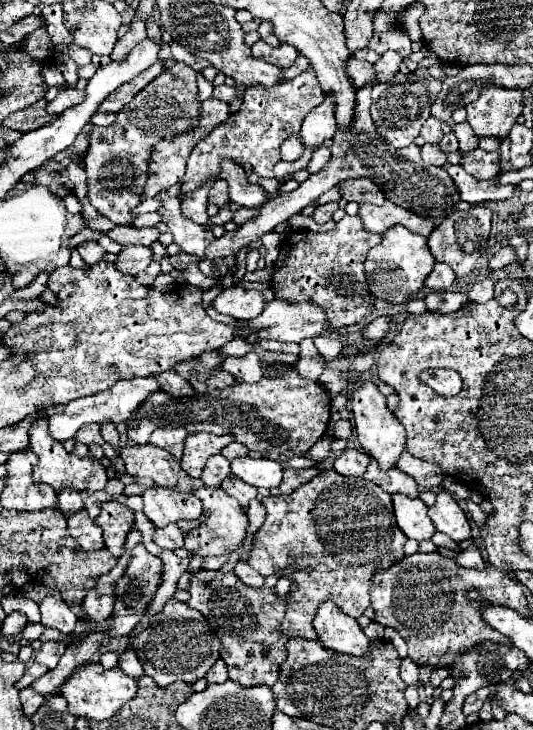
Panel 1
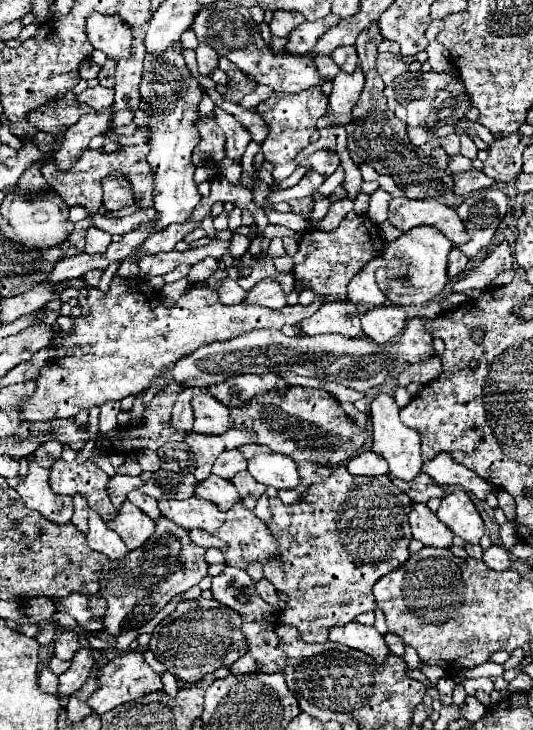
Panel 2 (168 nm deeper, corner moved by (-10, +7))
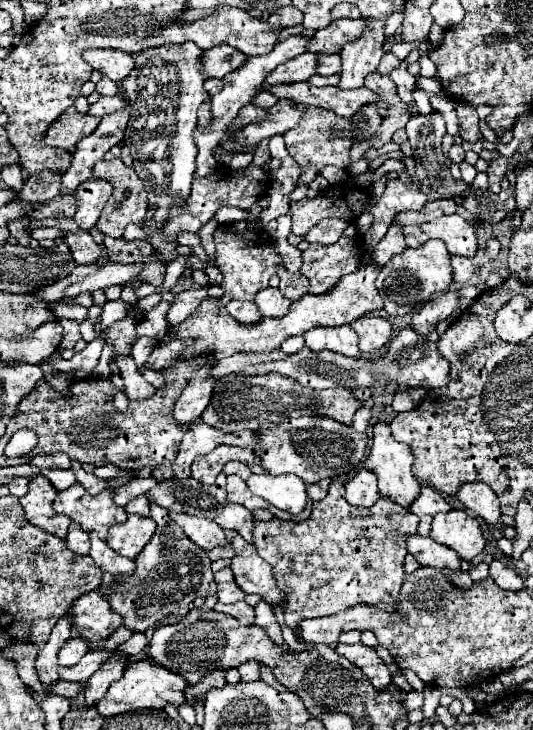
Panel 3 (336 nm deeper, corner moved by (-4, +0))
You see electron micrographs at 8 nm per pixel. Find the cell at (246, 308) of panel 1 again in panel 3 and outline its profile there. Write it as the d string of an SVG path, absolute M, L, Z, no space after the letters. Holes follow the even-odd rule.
M264 288L256 294L254 298L258 310L262 316L266 318L280 318L288 312L288 306L292 304L288 298L282 296L282 292L278 288Z

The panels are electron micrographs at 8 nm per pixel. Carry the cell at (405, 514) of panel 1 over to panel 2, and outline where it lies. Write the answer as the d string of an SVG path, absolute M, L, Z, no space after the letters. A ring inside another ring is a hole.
M414 505L408 517L412 537L418 539L424 547L442 547L442 549L452 547L454 535L438 521L438 517L426 505Z

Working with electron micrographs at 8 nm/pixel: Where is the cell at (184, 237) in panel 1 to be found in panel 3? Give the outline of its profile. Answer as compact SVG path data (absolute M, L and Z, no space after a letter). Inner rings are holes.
M192 42L184 44L166 44L158 48L144 50L136 54L136 66L132 68L130 76L124 80L124 92L130 100L130 122L126 128L124 142L128 144L132 158L134 158L134 170L144 182L144 188L148 192L148 204L154 210L152 220L144 220L142 224L130 224L126 226L124 240L150 240L150 234L156 230L162 230L168 224L170 212L174 208L184 208L188 196L190 196L190 184L192 184L192 174L196 170L196 144L192 138L192 132L196 128L196 112L200 104L208 100L208 92L204 90L204 76L200 72L200 48Z

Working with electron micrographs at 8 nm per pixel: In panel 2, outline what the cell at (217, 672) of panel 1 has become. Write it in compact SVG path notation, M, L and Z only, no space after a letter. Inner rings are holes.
M248 653L244 655L244 657L240 657L232 667L230 667L230 673L254 673L254 671L258 671L256 669L256 661L252 659L252 657L248 657Z

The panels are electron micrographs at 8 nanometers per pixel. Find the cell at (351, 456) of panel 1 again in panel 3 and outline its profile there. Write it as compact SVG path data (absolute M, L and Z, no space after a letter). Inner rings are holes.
M362 468L344 486L346 486L346 500L354 506L372 506L380 496L376 486L376 474L368 472L366 468Z

